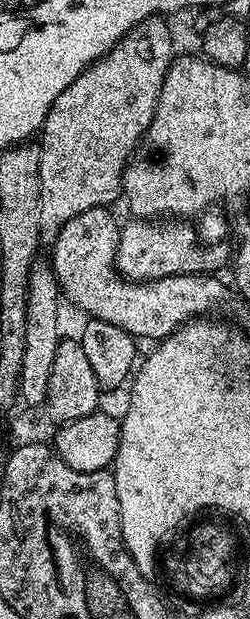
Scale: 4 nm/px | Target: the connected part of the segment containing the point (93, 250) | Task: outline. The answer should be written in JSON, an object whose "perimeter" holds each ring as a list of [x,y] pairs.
{"perimeter":[[[109,207],[84,210],[84,214],[76,214],[60,230],[60,234],[52,245],[54,251],[54,265],[52,271],[58,282],[61,295],[70,304],[75,304],[87,317],[104,322],[112,322],[112,326],[120,326],[129,336],[157,342],[164,340],[173,332],[177,332],[184,324],[195,318],[205,317],[213,308],[218,308],[226,300],[226,288],[217,280],[214,274],[183,274],[169,276],[159,280],[128,280],[119,276],[114,266],[114,259],[118,253],[119,221],[114,221]]]}

